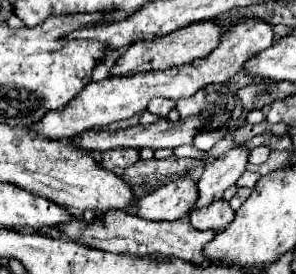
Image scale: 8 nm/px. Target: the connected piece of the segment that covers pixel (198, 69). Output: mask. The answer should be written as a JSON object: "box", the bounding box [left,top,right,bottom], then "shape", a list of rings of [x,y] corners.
{"box":[31,17,273,139],"shape":[[[247,17],[241,19],[237,25],[227,29],[219,45],[201,61],[193,61],[193,65],[181,65],[177,69],[169,69],[165,73],[137,73],[133,77],[107,77],[99,83],[89,83],[63,111],[47,113],[47,117],[41,119],[41,123],[31,125],[33,131],[49,137],[49,139],[69,139],[81,131],[103,127],[109,123],[117,123],[123,119],[133,117],[135,113],[143,113],[147,107],[147,101],[153,97],[165,97],[165,99],[181,99],[191,97],[201,87],[209,83],[225,83],[229,81],[237,71],[243,69],[243,65],[255,57],[257,53],[265,51],[273,43],[273,27],[265,23],[263,19]]]}

